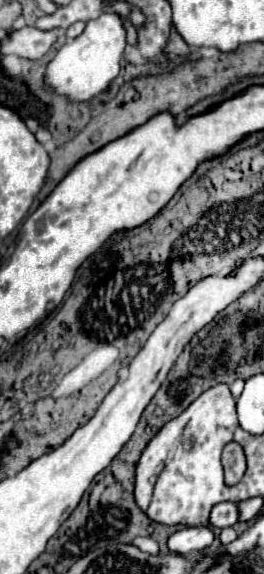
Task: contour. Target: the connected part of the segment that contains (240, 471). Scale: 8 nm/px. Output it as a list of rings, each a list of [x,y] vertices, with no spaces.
[[[229,442],[223,450],[223,470],[225,470],[225,482],[229,486],[237,484],[245,474],[245,454],[243,448],[237,442]]]

